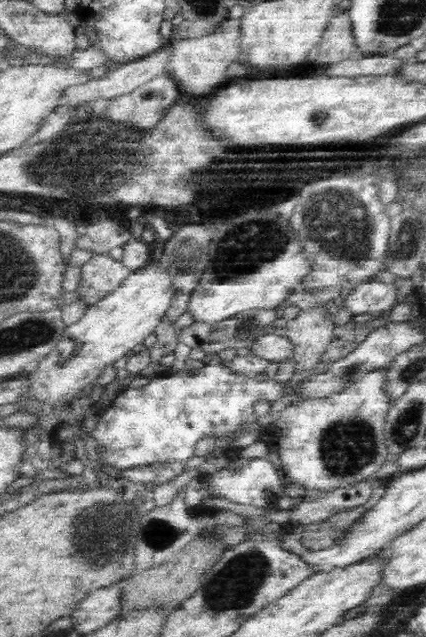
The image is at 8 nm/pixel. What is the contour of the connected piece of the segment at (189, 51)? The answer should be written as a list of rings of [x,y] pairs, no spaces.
[[[227,18],[219,23],[219,28],[204,36],[190,40],[176,40],[175,59],[168,63],[168,71],[173,72],[182,85],[183,92],[200,97],[213,86],[223,85],[226,82],[224,73],[227,66],[243,56],[241,41],[242,21],[241,18]]]

